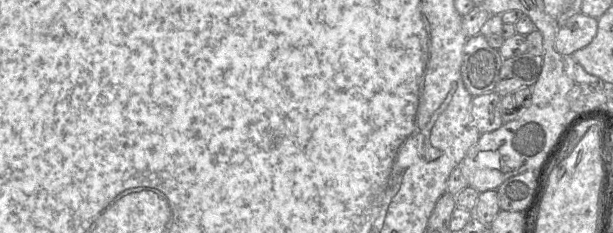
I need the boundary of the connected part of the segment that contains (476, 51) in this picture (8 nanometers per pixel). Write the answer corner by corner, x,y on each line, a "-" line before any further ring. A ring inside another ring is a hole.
482,34
467,38
463,48
462,79
473,97
494,91
503,60
499,49
489,46

